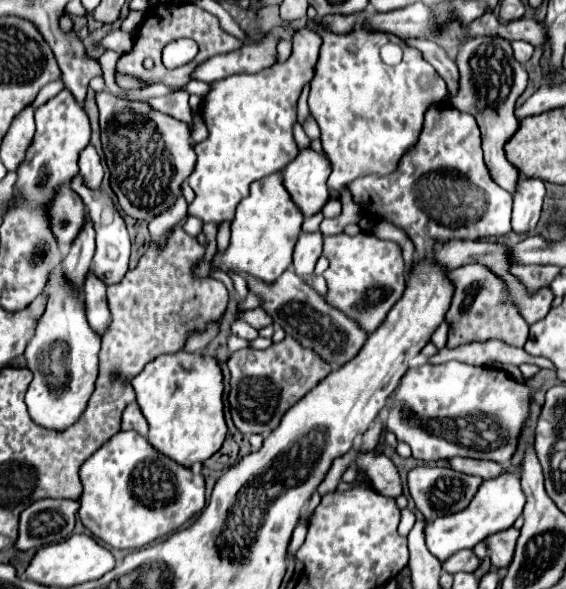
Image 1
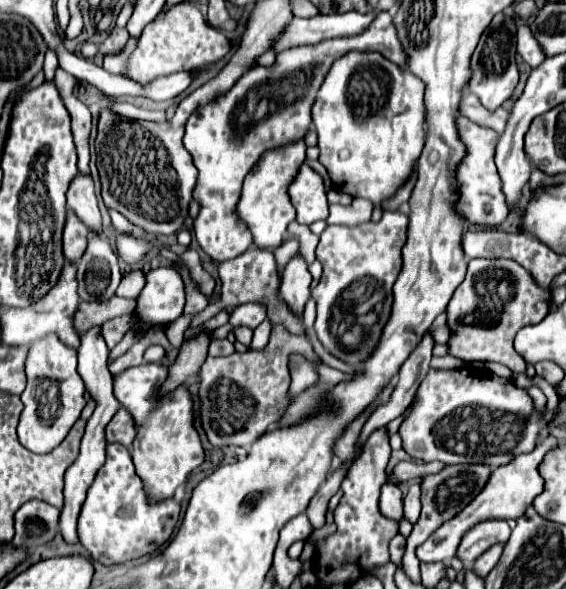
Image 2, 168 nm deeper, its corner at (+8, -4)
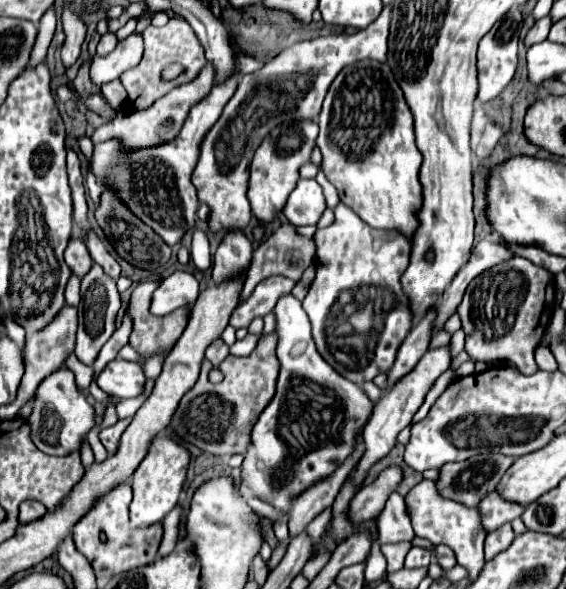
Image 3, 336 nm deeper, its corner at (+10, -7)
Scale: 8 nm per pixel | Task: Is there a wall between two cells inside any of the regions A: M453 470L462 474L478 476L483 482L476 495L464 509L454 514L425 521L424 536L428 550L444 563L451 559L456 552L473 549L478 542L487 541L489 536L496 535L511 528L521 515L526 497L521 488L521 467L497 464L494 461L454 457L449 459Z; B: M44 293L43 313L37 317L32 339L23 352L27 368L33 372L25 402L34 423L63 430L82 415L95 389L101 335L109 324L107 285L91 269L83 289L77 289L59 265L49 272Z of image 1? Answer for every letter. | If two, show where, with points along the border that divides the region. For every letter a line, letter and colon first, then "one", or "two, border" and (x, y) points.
A: two, border (505, 465), (503, 473), (483, 481)
B: two, border (83, 289), (87, 321), (101, 334)

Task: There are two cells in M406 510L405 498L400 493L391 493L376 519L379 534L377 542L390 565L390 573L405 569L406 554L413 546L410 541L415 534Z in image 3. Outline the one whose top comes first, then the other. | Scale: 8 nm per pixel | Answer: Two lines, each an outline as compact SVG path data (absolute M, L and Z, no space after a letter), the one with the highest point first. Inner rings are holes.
M391 493L385 507L378 515L378 544L397 544L410 542L415 534L408 516L405 498L400 493Z
M401 542L397 544L383 544L381 551L384 555L388 565L390 565L390 573L405 569L405 558L410 548L412 548L410 542Z

